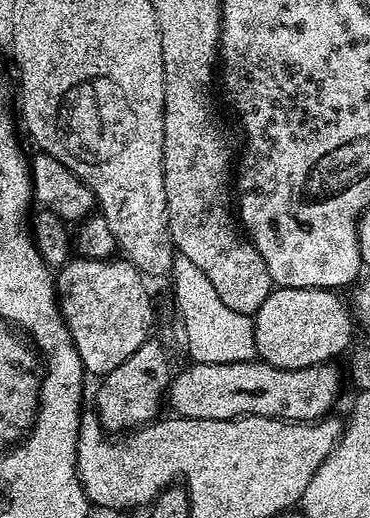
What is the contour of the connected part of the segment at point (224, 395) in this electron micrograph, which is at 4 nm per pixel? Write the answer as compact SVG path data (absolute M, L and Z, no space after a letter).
M253 360L251 362L235 362L234 364L202 364L192 362L180 375L171 379L166 391L167 405L172 405L177 415L182 418L201 418L202 420L230 420L244 418L248 414L257 414L267 418L285 418L287 422L313 423L327 415L328 410L336 402L340 394L340 374L335 365L325 364L283 370L274 368L268 362Z

